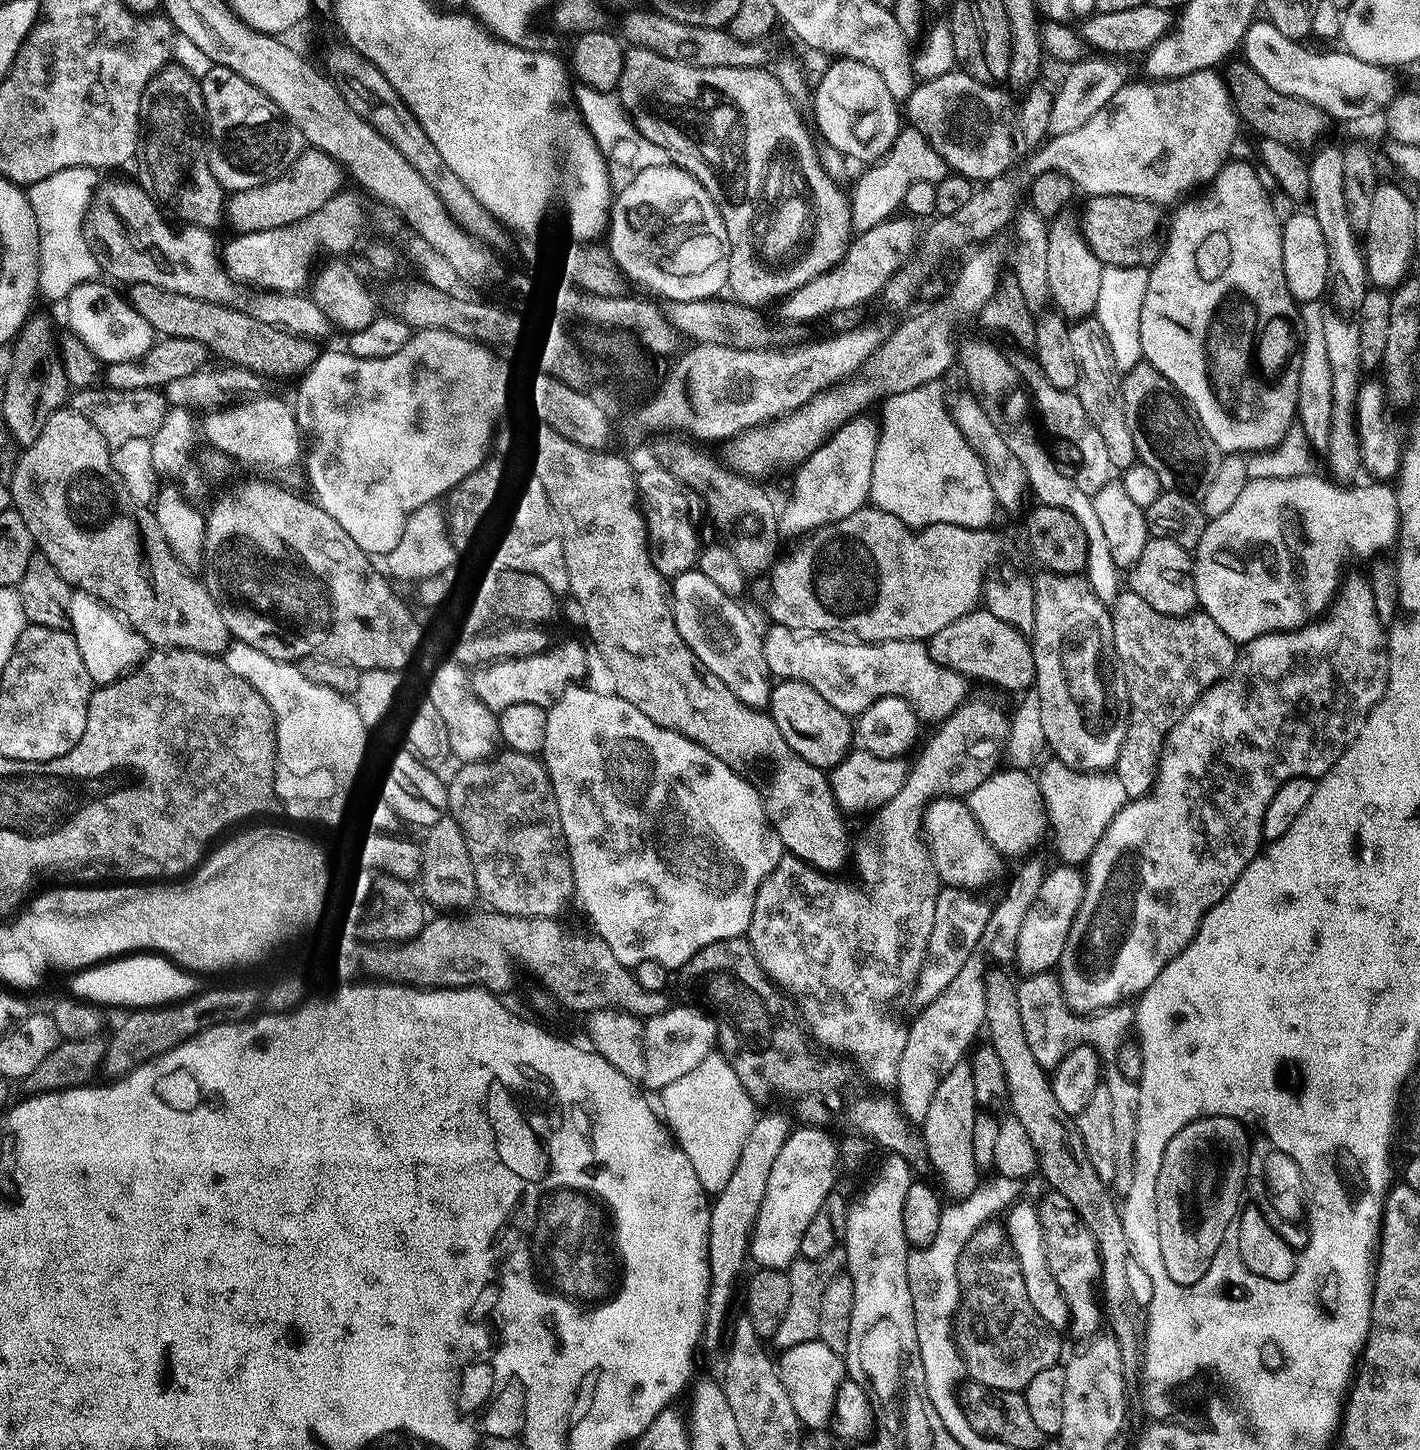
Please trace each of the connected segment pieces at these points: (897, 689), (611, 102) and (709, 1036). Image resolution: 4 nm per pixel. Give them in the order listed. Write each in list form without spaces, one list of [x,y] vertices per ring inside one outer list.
[[[892,640],[892,656],[882,656],[882,666],[884,666],[884,678],[878,680],[878,692],[884,696],[897,696],[905,701],[914,700],[918,702],[920,709],[917,710],[921,721],[932,720],[932,722],[942,722],[942,714],[951,716],[952,712],[965,699],[966,693],[960,683],[962,677],[960,673],[944,668],[934,658],[926,658],[928,645],[922,640]]]
[[[577,83],[574,88],[576,107],[580,109],[580,117],[596,139],[596,145],[613,165],[621,164],[624,168],[632,168],[636,172],[645,170],[650,166],[662,166],[669,163],[670,157],[662,146],[654,146],[650,138],[646,138],[632,123],[629,115],[620,103],[619,95],[609,92],[599,92],[586,84]]]
[[[668,1008],[649,1020],[645,1019],[643,1025],[646,1070],[642,1084],[645,1089],[662,1090],[670,1086],[670,1082],[678,1082],[682,1074],[690,1074],[698,1062],[713,1055],[714,1033],[718,1024],[711,1015],[696,1016],[692,1008]]]

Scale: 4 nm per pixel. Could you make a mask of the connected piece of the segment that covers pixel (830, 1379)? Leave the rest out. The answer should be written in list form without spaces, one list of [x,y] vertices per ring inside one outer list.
[[[820,1339],[802,1342],[793,1348],[785,1348],[778,1356],[778,1371],[786,1394],[790,1394],[790,1406],[798,1414],[801,1425],[808,1428],[829,1427],[835,1410],[835,1396],[846,1379],[845,1361],[838,1353],[830,1350]]]

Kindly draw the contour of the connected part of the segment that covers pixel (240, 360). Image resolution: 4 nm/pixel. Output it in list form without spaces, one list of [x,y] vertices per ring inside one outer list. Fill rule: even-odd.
[[[149,284],[131,285],[127,289],[126,299],[134,310],[138,310],[138,314],[142,314],[142,318],[146,318],[146,322],[150,322],[150,326],[161,337],[190,338],[194,342],[202,342],[213,357],[221,356],[221,361],[256,372],[265,378],[299,377],[296,368],[305,373],[318,355],[317,341],[310,340],[307,336],[296,336],[266,322],[254,322],[254,318],[214,302],[190,298],[186,294],[175,294],[174,298],[170,299],[169,293]],[[179,303],[188,307],[188,325],[185,328],[184,308]]]

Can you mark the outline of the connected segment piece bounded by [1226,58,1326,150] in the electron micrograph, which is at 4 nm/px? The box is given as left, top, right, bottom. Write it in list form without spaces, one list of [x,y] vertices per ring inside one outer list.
[[[1243,58],[1229,59],[1227,66],[1226,83],[1236,115],[1245,125],[1248,123],[1254,131],[1261,132],[1264,140],[1290,144],[1297,150],[1304,150],[1307,144],[1314,143],[1323,134],[1326,114],[1321,108],[1266,86],[1262,74],[1255,72]]]

